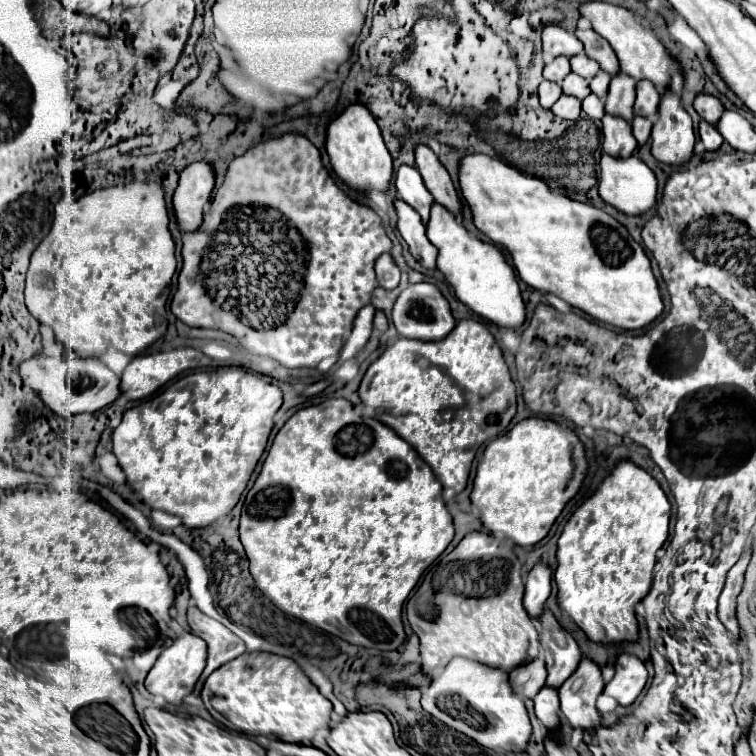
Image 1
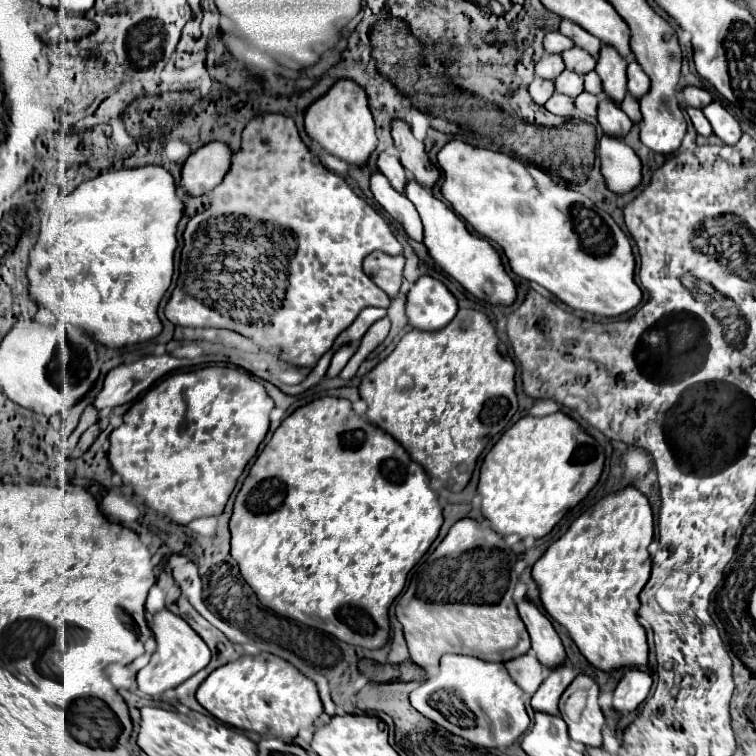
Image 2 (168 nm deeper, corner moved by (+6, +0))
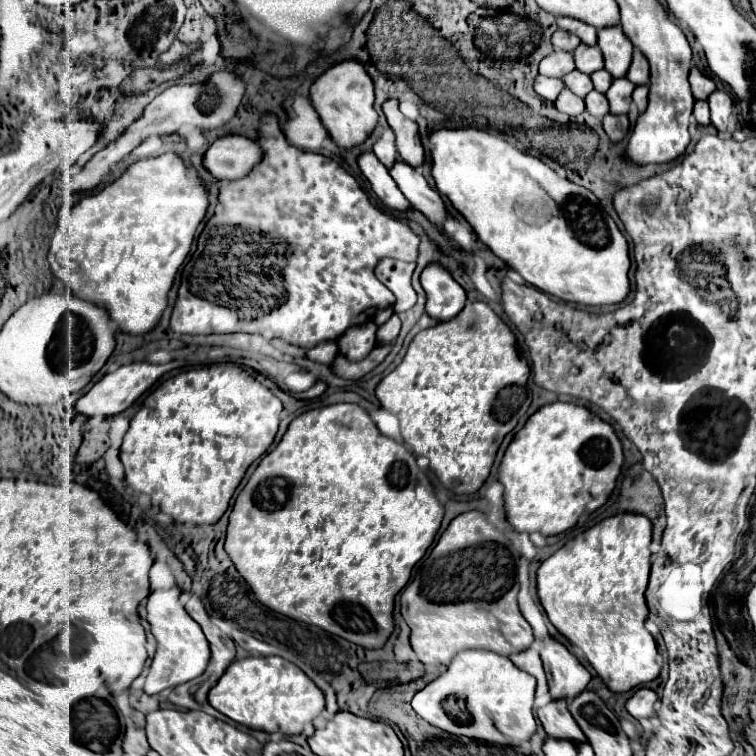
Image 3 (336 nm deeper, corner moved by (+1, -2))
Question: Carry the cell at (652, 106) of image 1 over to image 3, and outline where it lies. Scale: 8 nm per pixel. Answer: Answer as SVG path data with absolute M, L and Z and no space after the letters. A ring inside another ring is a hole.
M639 49L633 51L633 61L631 61L631 67L627 71L627 79L633 81L635 85L647 85L649 83L649 63Z

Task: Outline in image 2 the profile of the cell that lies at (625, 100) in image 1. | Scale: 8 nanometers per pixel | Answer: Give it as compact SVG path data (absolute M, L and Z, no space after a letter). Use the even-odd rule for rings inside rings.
M604 45L604 49L600 49L600 57L594 71L602 79L604 95L616 105L620 105L626 97L626 61L616 53L616 49Z

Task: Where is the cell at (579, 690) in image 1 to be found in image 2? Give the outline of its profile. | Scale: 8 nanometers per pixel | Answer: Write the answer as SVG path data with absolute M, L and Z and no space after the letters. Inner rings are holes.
M580 673L570 685L568 689L562 693L560 697L560 715L562 719L566 721L568 725L568 733L574 741L586 745L586 747L600 747L602 745L602 725L604 725L604 715L600 711L600 705L598 705L598 685L594 683L592 677ZM582 689L584 691L584 697L586 697L586 705L578 711L580 715L578 717L570 717L568 715L568 699L578 691Z

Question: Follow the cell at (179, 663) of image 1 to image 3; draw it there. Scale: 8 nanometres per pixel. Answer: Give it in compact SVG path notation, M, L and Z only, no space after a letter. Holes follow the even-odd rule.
M173 585L169 589L155 589L147 597L147 621L151 623L151 633L157 639L157 651L143 689L147 695L155 695L167 687L177 687L199 677L209 663L207 639L201 627L187 615L183 605L179 603L179 593L181 589Z

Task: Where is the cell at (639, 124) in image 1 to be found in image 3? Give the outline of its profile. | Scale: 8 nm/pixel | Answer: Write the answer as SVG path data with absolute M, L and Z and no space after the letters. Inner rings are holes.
M639 85L639 87L635 87L635 91L633 91L633 101L635 101L635 105L637 105L639 111L645 111L645 107L647 107L647 95L649 95L649 85Z

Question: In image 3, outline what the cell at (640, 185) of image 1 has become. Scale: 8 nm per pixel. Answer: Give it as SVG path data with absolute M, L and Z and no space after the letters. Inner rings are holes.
M609 113L603 117L603 129L611 141L621 141L629 131L629 119L627 119L627 115Z

